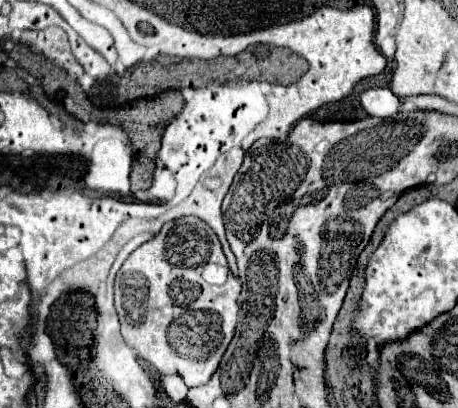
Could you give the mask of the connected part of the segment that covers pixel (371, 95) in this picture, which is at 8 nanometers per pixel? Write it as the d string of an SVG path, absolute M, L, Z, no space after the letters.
M370 88L360 96L362 108L376 118L392 118L400 114L400 98L390 88Z

